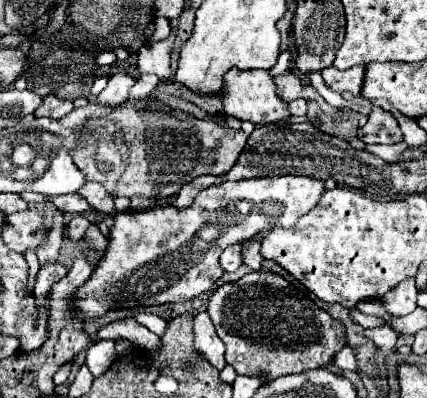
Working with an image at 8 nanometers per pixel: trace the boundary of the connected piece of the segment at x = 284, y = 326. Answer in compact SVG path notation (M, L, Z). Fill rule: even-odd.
M253 271L243 275L235 283L225 283L211 295L207 313L215 325L217 335L227 345L225 359L239 375L261 375L263 381L275 379L287 373L301 373L307 369L327 367L331 357L347 343L345 327L335 321L327 311L315 305L301 289L289 283L285 277L271 271Z

